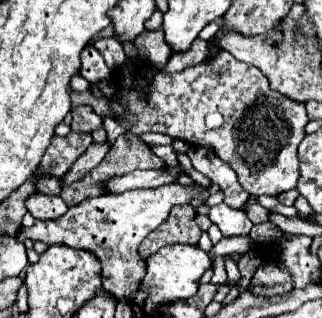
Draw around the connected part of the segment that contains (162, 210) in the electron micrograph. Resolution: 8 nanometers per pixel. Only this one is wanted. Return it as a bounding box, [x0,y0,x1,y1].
[18,184,198,302]

